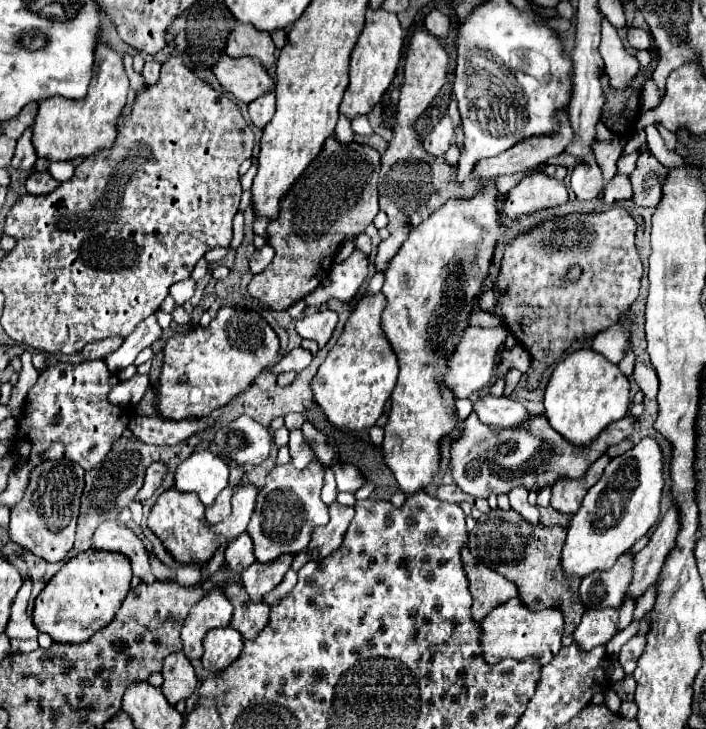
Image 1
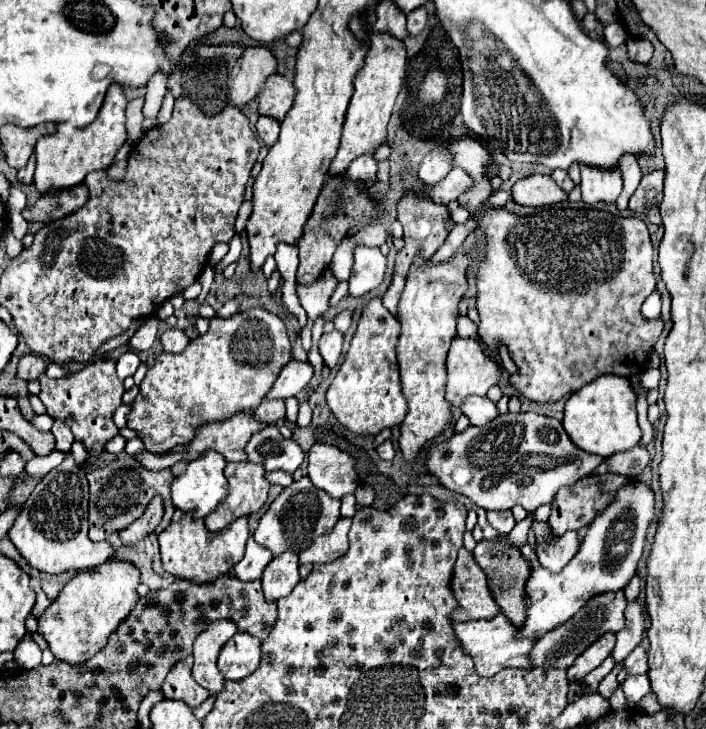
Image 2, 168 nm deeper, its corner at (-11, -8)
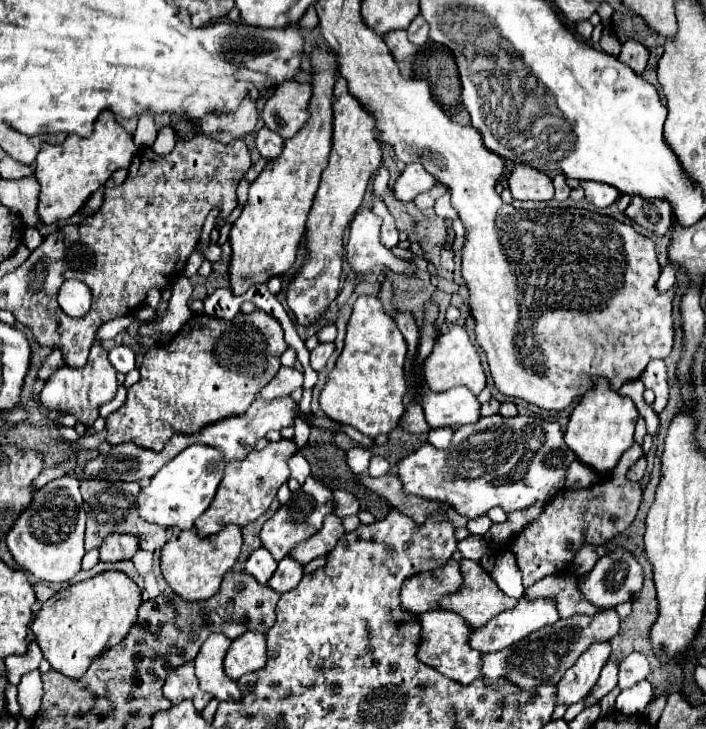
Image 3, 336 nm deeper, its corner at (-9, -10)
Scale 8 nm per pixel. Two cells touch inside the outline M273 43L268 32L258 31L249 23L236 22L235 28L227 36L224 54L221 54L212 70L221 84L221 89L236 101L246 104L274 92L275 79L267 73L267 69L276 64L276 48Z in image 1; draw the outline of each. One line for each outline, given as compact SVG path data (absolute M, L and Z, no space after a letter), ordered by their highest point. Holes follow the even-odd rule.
M236 22L235 28L227 36L224 55L232 57L254 57L267 69L276 64L275 45L271 35L258 31L249 23Z
M221 54L218 63L213 67L212 72L217 76L221 84L221 89L230 94L238 102L251 103L265 94L274 92L276 82L267 68L261 64L261 61L254 57L238 57L233 59L227 55Z

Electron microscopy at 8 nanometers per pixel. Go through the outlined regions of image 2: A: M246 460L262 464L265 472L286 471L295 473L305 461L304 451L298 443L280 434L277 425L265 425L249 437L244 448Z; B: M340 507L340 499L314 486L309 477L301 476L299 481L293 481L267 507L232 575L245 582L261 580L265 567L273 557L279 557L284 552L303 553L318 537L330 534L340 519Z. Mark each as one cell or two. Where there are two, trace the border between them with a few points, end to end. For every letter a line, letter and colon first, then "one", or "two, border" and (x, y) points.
A: one
B: two, border (252, 537), (263, 546), (273, 556)

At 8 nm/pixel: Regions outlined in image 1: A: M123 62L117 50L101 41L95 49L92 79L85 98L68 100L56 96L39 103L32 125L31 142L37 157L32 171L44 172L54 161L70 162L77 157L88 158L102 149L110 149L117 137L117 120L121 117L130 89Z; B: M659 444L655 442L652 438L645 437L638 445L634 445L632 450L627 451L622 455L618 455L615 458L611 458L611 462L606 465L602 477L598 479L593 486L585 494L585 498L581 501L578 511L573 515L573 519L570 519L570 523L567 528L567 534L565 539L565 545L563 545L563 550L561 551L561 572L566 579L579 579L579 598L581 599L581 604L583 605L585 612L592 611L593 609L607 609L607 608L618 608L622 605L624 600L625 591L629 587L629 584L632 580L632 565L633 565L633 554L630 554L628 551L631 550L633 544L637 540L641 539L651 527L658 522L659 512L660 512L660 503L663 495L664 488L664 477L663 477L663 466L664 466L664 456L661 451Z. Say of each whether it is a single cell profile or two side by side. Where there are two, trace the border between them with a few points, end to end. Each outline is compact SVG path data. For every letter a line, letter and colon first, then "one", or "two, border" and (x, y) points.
A: one
B: two, border (627, 552), (609, 569), (590, 572), (580, 580)

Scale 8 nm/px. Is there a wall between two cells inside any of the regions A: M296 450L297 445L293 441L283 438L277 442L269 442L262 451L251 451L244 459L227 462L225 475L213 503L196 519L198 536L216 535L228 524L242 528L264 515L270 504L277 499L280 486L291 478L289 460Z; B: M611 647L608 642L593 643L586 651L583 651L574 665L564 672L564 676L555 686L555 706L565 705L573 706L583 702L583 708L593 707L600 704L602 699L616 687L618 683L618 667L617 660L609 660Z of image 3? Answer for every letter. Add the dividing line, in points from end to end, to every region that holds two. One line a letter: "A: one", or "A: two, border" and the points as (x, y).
A: one
B: two, border (609, 660), (603, 665), (583, 701)

